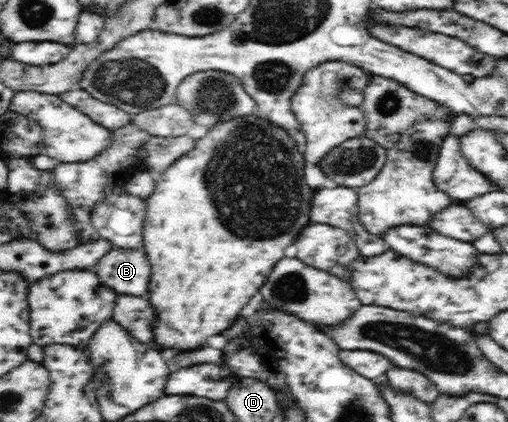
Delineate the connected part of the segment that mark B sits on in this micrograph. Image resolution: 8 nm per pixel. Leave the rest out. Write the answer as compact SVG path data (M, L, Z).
M113 248L87 270L95 272L98 278L117 294L136 296L148 294L150 264L142 248Z

